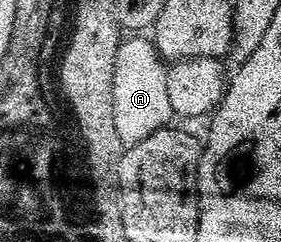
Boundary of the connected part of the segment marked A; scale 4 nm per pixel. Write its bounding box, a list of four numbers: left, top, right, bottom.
[115,40,172,146]

